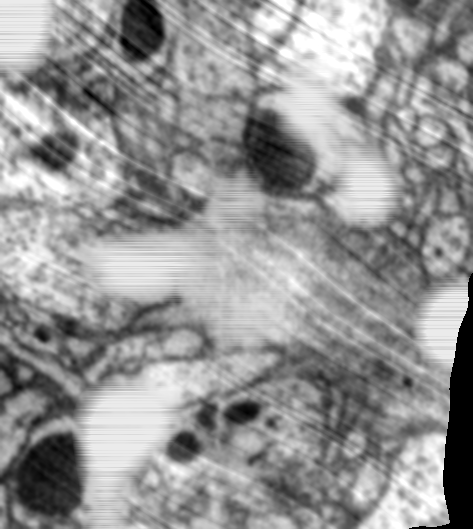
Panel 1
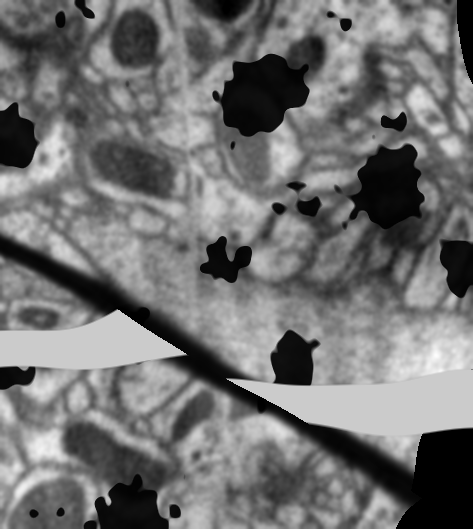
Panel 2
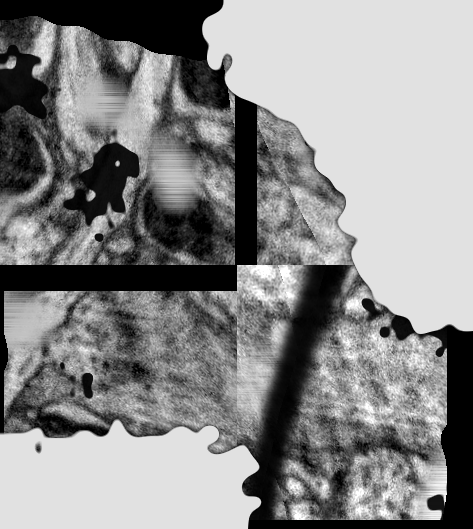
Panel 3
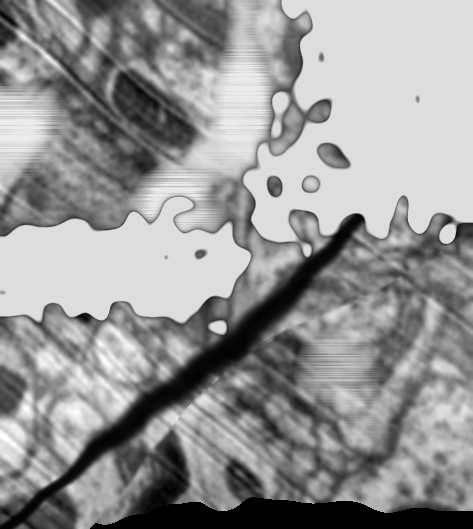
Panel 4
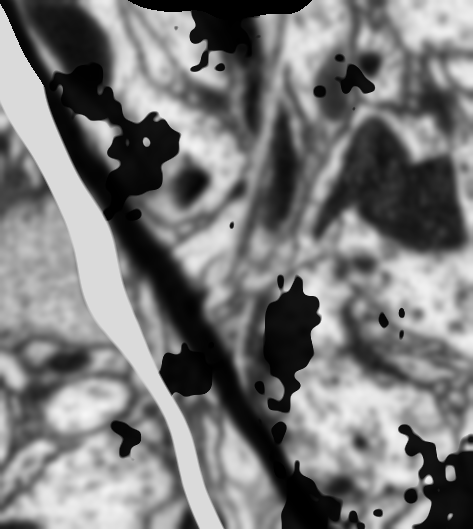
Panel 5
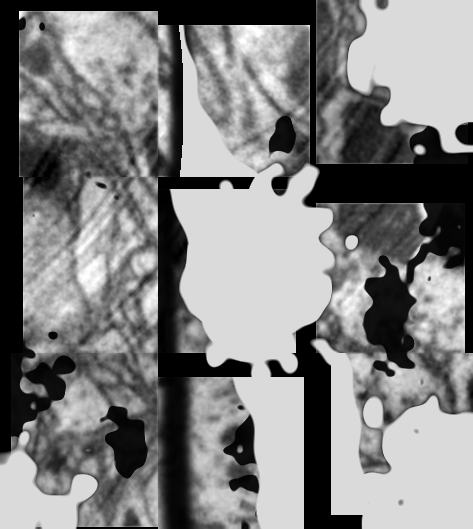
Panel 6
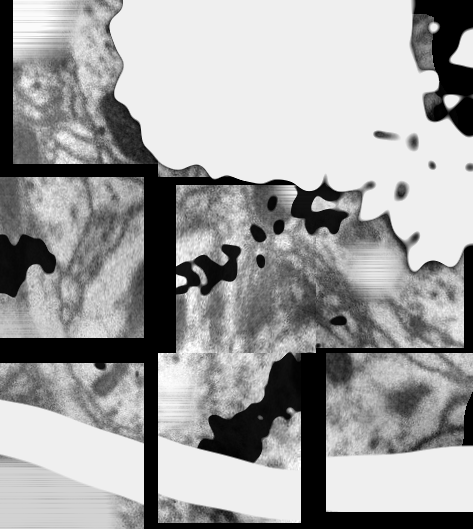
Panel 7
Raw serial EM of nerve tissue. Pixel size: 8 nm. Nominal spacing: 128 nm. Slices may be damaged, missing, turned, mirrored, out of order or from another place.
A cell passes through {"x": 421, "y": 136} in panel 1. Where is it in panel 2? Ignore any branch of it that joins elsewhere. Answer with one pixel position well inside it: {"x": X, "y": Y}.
{"x": 430, "y": 112}

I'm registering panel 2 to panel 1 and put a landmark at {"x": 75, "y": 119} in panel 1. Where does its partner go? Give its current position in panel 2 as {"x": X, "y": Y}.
{"x": 55, "y": 127}

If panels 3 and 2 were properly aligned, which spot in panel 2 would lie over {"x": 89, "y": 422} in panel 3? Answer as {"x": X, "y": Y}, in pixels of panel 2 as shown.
{"x": 41, "y": 310}

